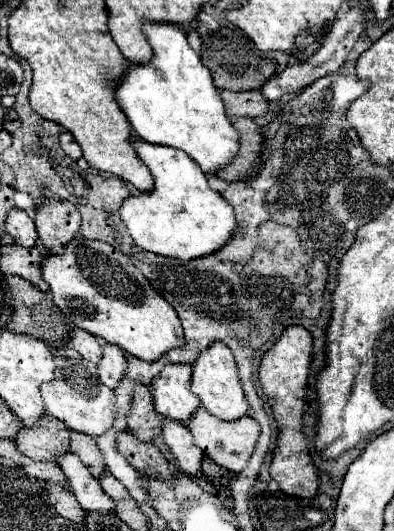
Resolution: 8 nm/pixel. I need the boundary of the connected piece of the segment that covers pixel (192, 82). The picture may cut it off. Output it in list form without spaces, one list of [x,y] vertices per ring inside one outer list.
[[[147,22],[145,34],[155,58],[141,66],[131,64],[127,70],[129,76],[125,74],[121,84],[115,88],[115,98],[119,106],[125,108],[125,114],[139,138],[149,144],[183,150],[205,174],[215,176],[237,156],[239,132],[225,114],[211,72],[189,46],[187,36],[179,26]]]

